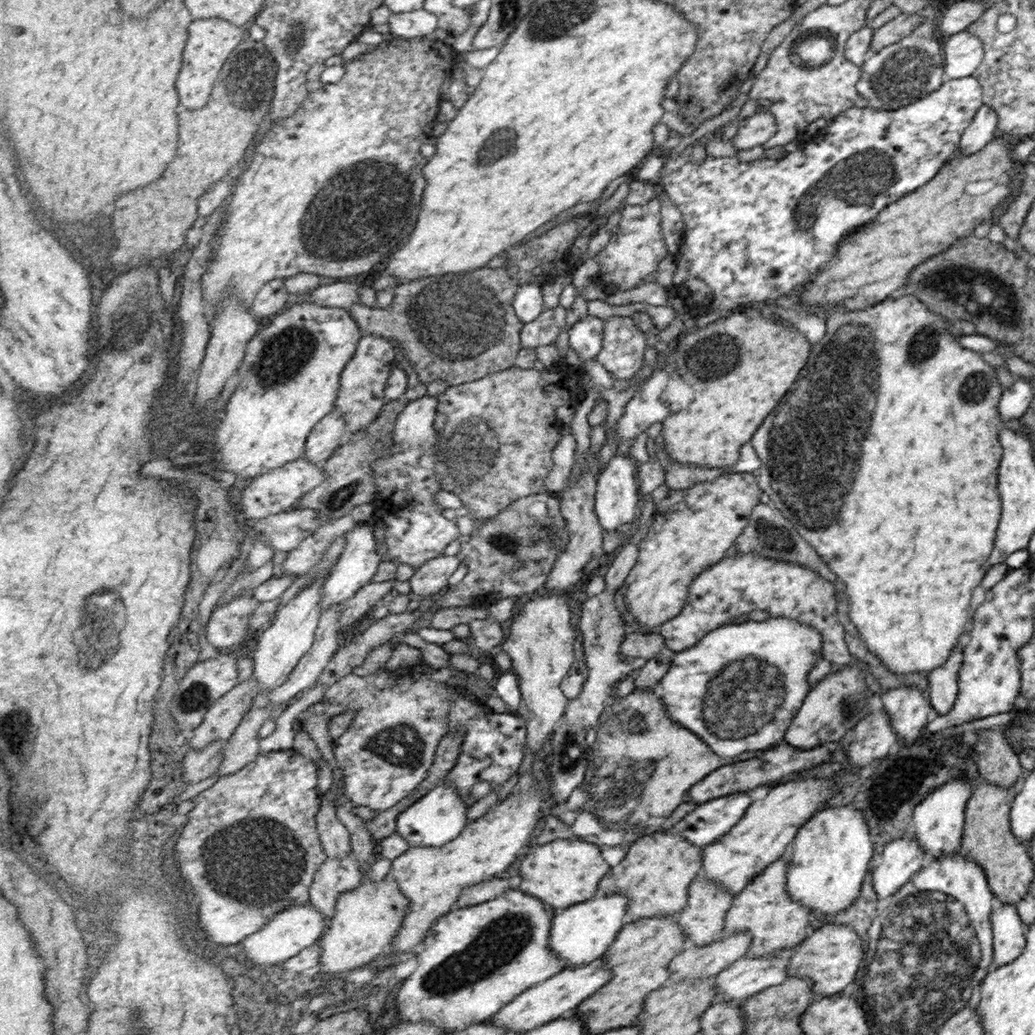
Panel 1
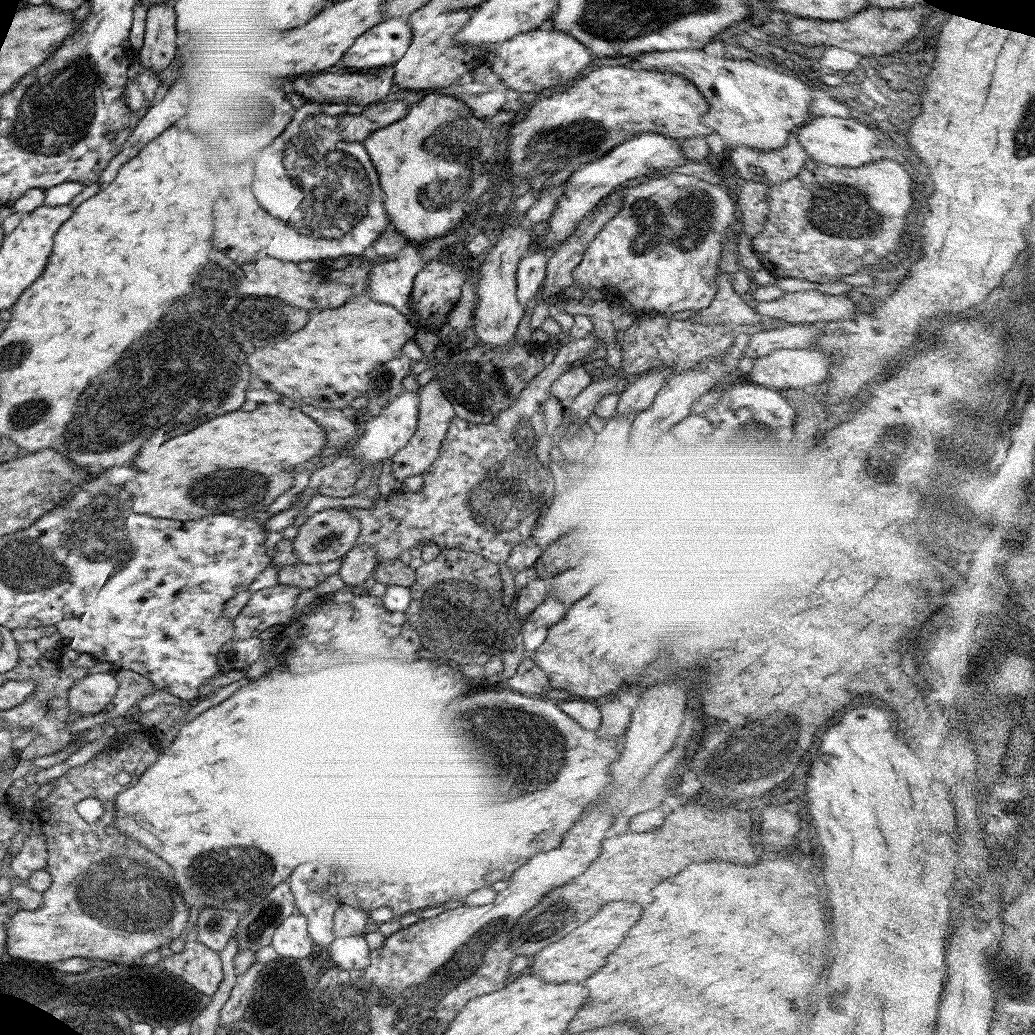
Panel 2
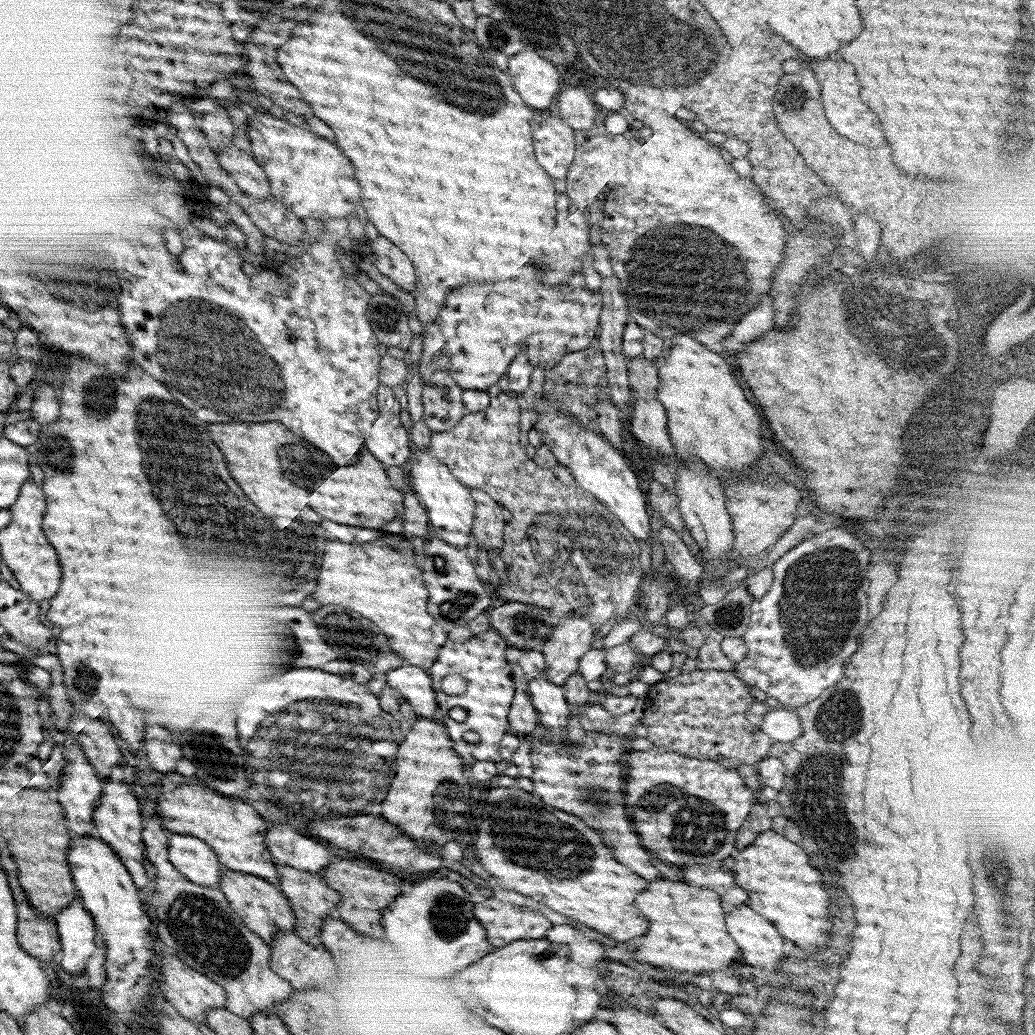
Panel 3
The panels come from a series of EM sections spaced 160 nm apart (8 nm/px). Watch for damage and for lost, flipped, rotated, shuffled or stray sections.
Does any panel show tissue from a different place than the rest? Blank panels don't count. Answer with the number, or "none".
none

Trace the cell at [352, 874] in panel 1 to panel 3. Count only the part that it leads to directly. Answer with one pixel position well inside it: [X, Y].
[711, 877]

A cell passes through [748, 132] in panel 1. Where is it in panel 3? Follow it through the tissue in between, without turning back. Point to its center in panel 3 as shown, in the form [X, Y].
[242, 167]

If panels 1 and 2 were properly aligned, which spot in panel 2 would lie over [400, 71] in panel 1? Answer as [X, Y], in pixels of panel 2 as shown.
[397, 880]

